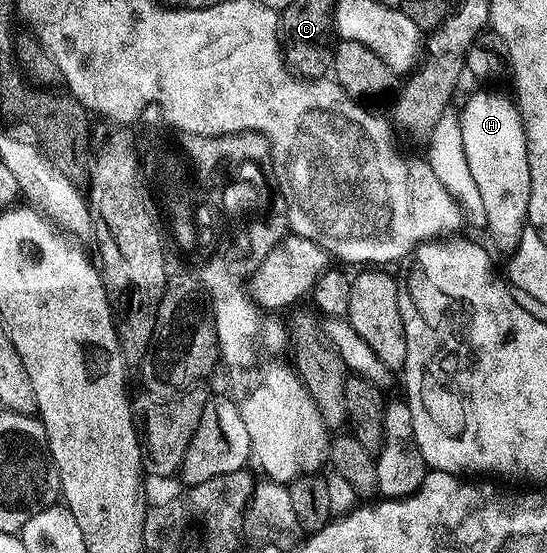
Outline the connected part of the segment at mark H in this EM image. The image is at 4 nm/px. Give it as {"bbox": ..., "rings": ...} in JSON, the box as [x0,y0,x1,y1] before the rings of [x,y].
{"bbox":[461,90,529,252],"rings":[[[479,90],[463,106],[461,113],[463,152],[481,192],[485,226],[491,229],[501,249],[511,252],[522,243],[529,212],[529,152],[527,132],[518,105],[503,94]]]}

